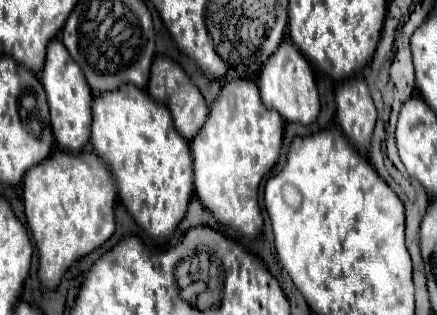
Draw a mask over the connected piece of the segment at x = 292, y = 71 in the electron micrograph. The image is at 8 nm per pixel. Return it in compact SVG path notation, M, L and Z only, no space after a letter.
M291 42L279 44L275 56L271 56L271 60L267 60L267 64L263 66L259 76L259 94L263 104L277 110L287 122L311 124L319 114L319 94L311 66L307 64L307 60L303 60L303 54Z

